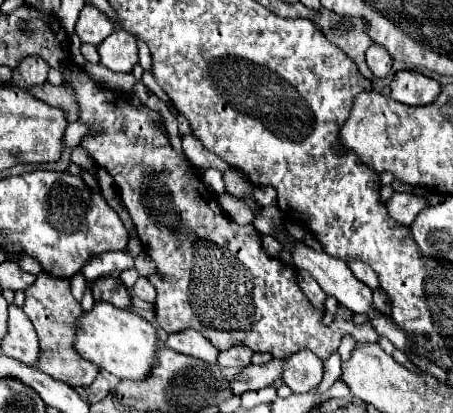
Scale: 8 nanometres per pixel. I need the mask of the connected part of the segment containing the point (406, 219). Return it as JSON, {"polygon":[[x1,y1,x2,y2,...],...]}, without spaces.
{"polygon":[[393,193,385,207,389,217,393,217,399,225,411,225,415,215,427,207,427,201,425,197,417,197,413,193]]}

